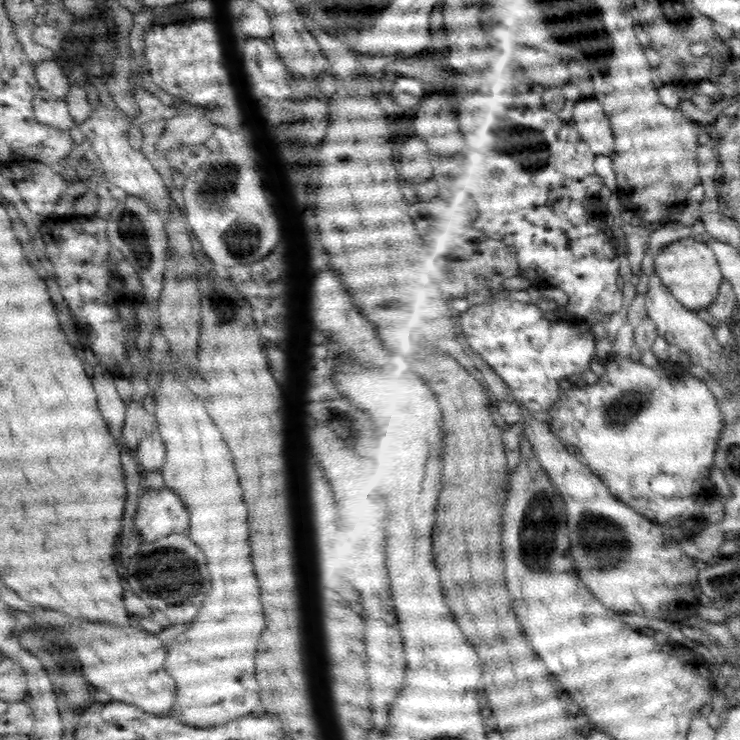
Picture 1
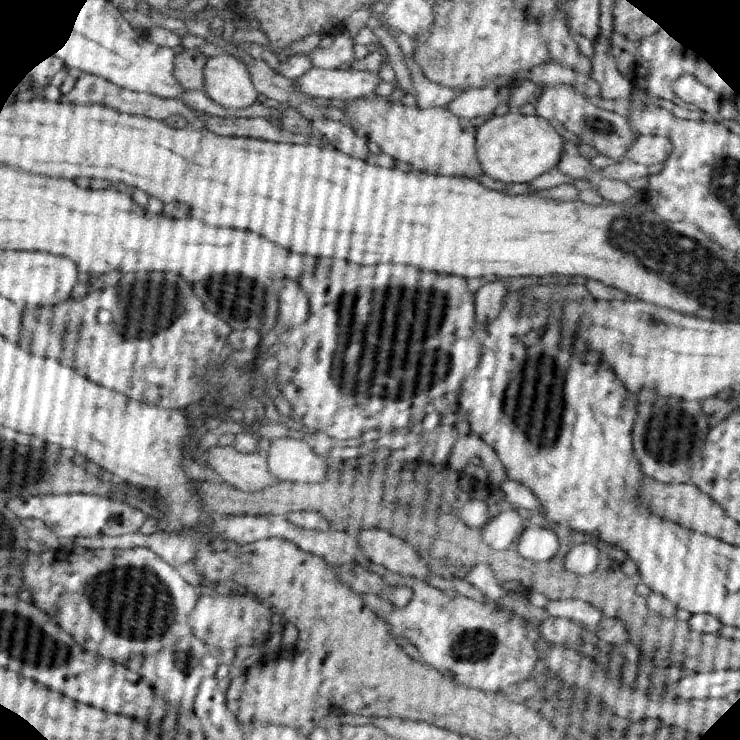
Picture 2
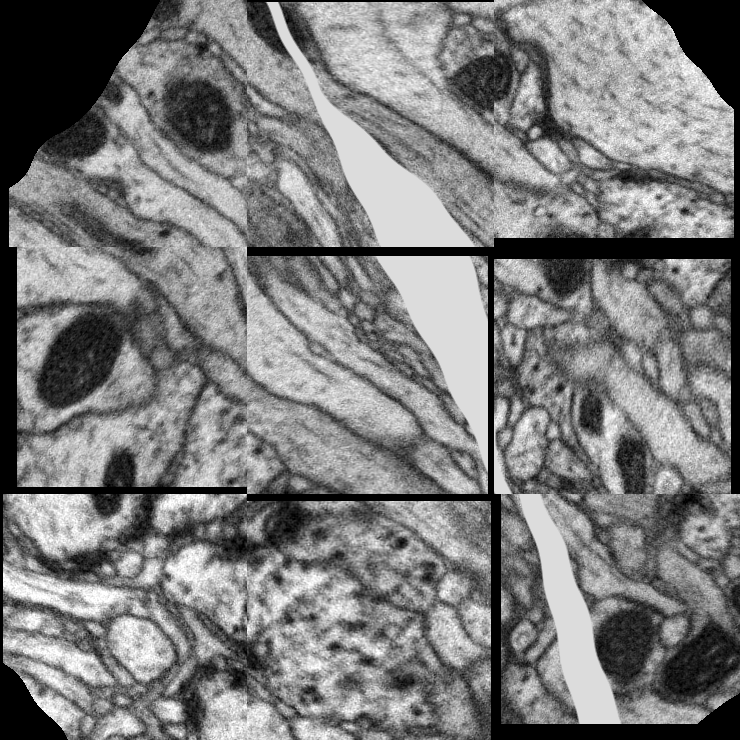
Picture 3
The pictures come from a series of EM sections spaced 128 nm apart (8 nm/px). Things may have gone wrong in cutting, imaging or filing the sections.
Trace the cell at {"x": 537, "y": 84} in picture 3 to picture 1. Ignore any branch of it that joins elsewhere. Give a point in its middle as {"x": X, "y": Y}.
{"x": 163, "y": 514}

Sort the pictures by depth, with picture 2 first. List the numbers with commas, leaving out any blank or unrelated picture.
2, 3, 1

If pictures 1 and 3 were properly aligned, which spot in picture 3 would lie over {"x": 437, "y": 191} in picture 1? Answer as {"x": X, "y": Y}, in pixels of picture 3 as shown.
{"x": 436, "y": 596}

